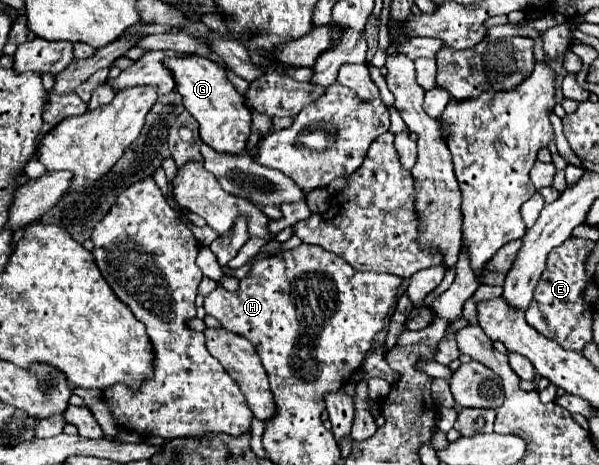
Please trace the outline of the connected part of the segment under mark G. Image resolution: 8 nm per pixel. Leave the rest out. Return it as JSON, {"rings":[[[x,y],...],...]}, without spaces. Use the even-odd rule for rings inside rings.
{"rings":[[[196,55],[168,59],[166,65],[174,71],[176,89],[182,95],[186,111],[200,123],[200,139],[218,153],[242,155],[252,131],[252,111],[244,105],[244,97],[228,81],[226,71],[220,65]]]}

